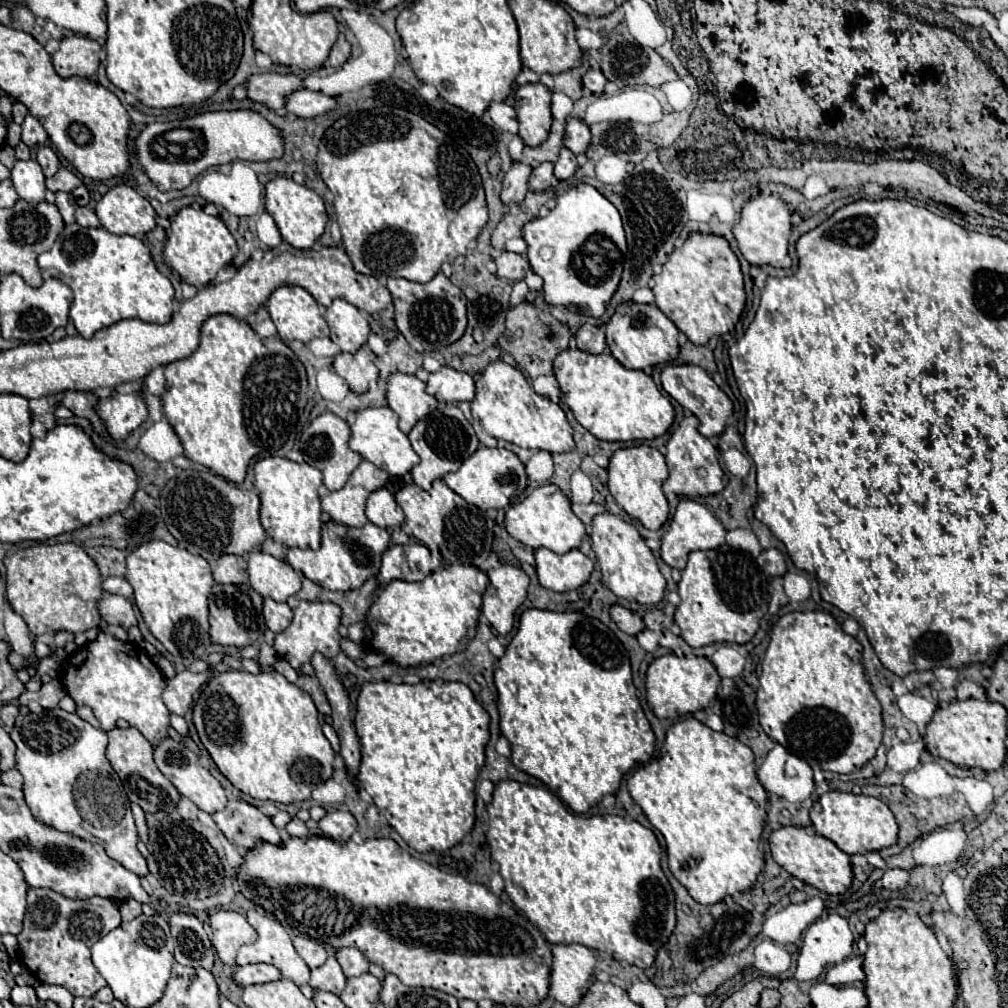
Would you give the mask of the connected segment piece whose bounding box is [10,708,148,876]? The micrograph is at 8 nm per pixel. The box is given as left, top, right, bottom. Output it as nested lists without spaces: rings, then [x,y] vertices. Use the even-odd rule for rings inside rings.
[[[52,708],[52,710],[42,710],[40,714],[28,712],[26,716],[20,716],[10,736],[16,744],[16,768],[24,776],[22,790],[32,816],[38,822],[48,824],[70,836],[102,844],[112,860],[120,862],[128,870],[134,870],[134,874],[138,876],[146,876],[148,874],[146,860],[136,848],[136,824],[134,818],[130,818],[128,814],[128,802],[122,782],[104,756],[108,744],[106,732],[94,728],[76,714],[64,712],[60,708]]]

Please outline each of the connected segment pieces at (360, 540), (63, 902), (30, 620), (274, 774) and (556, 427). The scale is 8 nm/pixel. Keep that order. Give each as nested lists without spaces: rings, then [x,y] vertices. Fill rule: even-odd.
[[[332,520],[322,524],[322,544],[316,552],[308,550],[296,550],[288,548],[286,552],[286,562],[294,568],[300,570],[306,578],[312,582],[326,586],[330,590],[354,590],[362,586],[370,576],[378,572],[380,566],[380,554],[386,550],[390,544],[390,534],[386,528],[380,528],[372,522],[366,522],[362,528],[348,528],[344,524],[336,524]]]
[[[28,888],[28,910],[24,916],[24,928],[18,934],[20,944],[20,956],[22,962],[28,966],[28,970],[46,984],[58,984],[64,986],[72,996],[94,996],[100,988],[106,986],[106,980],[96,970],[96,966],[90,960],[90,946],[100,940],[104,934],[120,926],[120,912],[118,906],[114,906],[108,898],[88,898],[88,900],[72,900],[66,898],[54,890],[46,888]]]
[[[36,544],[6,556],[4,566],[6,598],[36,638],[58,630],[78,634],[98,628],[100,614],[96,600],[102,596],[102,576],[94,560],[78,544]]]
[[[228,670],[216,674],[200,692],[192,710],[200,742],[216,762],[218,770],[232,782],[234,788],[256,800],[274,800],[282,804],[302,802],[310,798],[318,784],[332,776],[334,750],[322,734],[318,710],[312,698],[278,672],[260,672],[254,676],[246,670]]]
[[[506,362],[488,364],[488,368],[476,380],[476,396],[470,404],[472,416],[478,418],[484,430],[494,438],[512,442],[520,448],[548,450],[552,454],[568,452],[574,448],[572,428],[564,410],[550,398],[536,394],[526,376]]]

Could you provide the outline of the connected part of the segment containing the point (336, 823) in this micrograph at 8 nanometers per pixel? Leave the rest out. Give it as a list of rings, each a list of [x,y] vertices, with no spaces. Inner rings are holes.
[[[334,810],[328,812],[320,822],[320,830],[324,836],[332,838],[334,842],[346,842],[356,830],[356,820],[348,810]]]

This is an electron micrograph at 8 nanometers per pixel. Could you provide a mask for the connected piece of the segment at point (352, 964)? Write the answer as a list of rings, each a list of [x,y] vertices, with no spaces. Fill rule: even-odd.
[[[338,948],[336,950],[336,960],[342,966],[342,972],[346,978],[352,976],[360,976],[364,972],[368,972],[368,960],[364,958],[364,954],[356,948]]]

